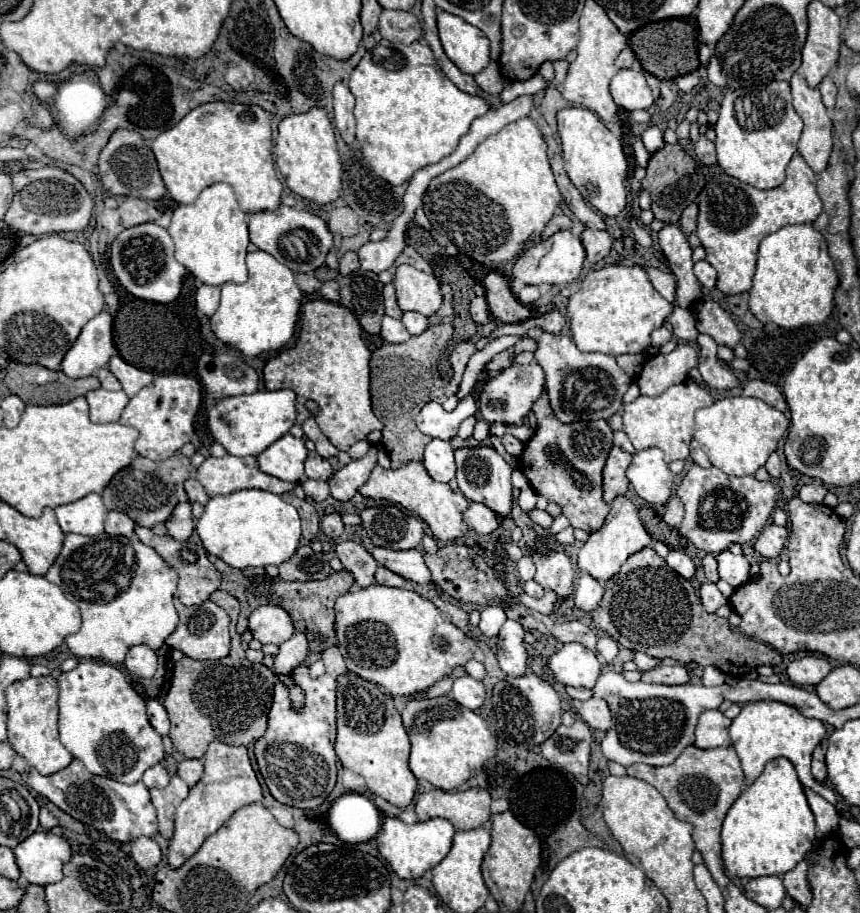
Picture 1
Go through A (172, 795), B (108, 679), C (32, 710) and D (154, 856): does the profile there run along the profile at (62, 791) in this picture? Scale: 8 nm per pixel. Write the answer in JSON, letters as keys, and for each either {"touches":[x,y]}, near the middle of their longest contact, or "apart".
{"A":{"touches":[155,810]},"B":{"touches":[104,776]},"C":{"touches":[53,772]},"D":{"touches":[142,836]}}

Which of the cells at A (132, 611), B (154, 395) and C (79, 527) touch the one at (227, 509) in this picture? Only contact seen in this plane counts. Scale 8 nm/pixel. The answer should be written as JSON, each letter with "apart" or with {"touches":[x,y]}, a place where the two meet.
{"A":"apart","B":"apart","C":"apart"}

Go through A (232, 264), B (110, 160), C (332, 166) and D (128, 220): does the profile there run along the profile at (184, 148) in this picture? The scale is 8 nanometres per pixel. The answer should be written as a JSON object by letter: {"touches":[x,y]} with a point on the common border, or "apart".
{"A":{"touches":[217,182]},"B":{"touches":[157,168]},"C":{"touches":[275,163]},"D":"apart"}

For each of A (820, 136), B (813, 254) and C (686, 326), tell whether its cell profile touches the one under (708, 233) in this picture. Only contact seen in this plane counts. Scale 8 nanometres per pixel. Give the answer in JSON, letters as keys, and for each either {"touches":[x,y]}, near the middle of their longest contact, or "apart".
{"A":{"touches":[806,163]},"B":{"touches":[760,243]},"C":"apart"}

